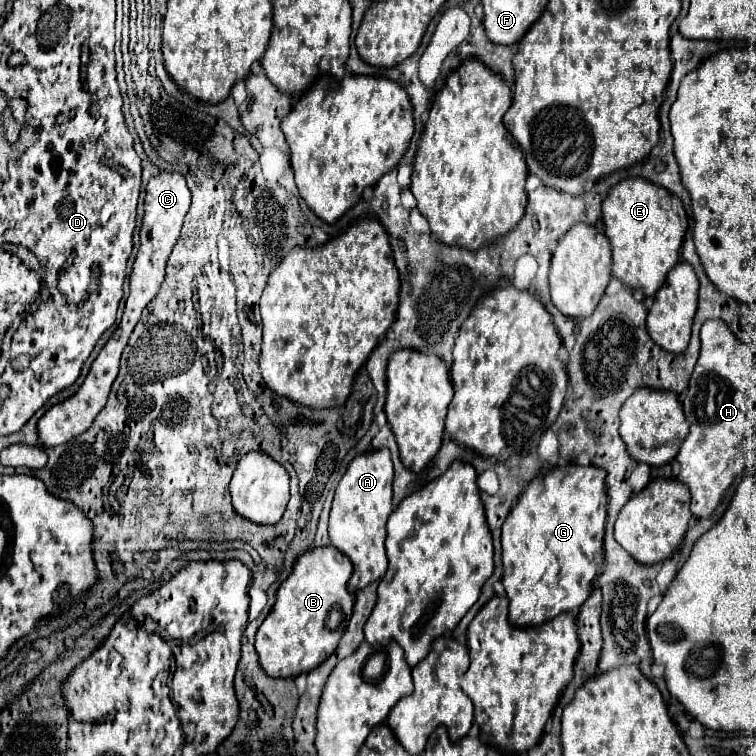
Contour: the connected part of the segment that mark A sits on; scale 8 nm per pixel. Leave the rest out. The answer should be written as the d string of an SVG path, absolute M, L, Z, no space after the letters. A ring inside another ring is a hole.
M378 449L374 453L362 453L354 457L336 487L336 495L330 509L330 543L350 557L354 563L354 573L348 581L350 591L358 591L364 585L378 581L386 573L386 521L392 513L392 459L388 449Z

